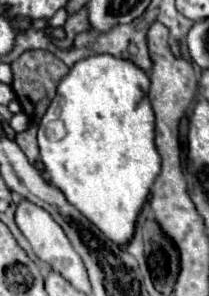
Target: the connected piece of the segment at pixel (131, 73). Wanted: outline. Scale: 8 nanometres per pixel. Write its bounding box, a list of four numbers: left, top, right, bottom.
[38,55,160,245]

